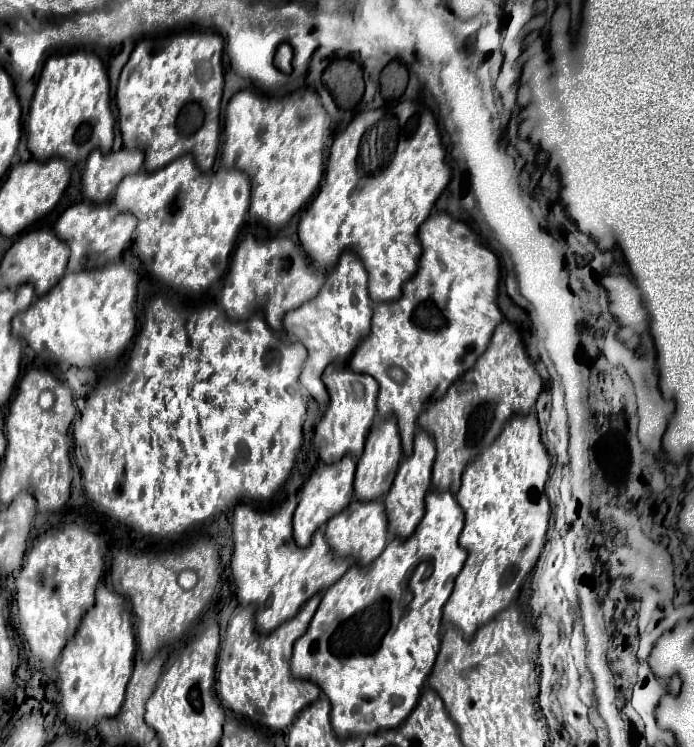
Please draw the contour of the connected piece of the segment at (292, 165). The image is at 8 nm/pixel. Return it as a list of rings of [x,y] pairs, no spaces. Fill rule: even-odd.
[[[251,89],[239,91],[231,97],[225,109],[225,143],[221,151],[221,161],[229,169],[239,169],[251,179],[251,207],[249,215],[255,219],[265,219],[275,227],[283,227],[291,217],[301,211],[317,191],[323,177],[323,147],[327,139],[331,119],[323,109],[317,93],[303,89],[289,97],[275,101],[267,99]]]

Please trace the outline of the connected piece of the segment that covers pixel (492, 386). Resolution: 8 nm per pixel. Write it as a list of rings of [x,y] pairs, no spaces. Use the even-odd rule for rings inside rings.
[[[503,321],[495,329],[487,351],[477,359],[475,367],[457,379],[443,399],[435,401],[419,415],[419,427],[427,431],[437,447],[431,485],[437,491],[457,493],[465,467],[477,459],[501,433],[503,425],[515,415],[529,415],[543,381],[537,375],[517,329]]]

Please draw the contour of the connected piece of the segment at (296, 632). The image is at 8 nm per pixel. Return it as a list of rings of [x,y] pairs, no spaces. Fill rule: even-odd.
[[[315,595],[305,603],[305,607],[287,623],[279,625],[271,635],[261,635],[255,631],[253,621],[253,607],[245,607],[241,613],[237,613],[227,627],[219,661],[217,661],[217,679],[219,679],[219,697],[239,715],[249,717],[257,723],[263,723],[271,729],[283,731],[291,727],[295,717],[311,705],[321,689],[311,683],[291,677],[289,661],[293,655],[293,643],[307,631],[313,613],[321,601],[321,595]]]

